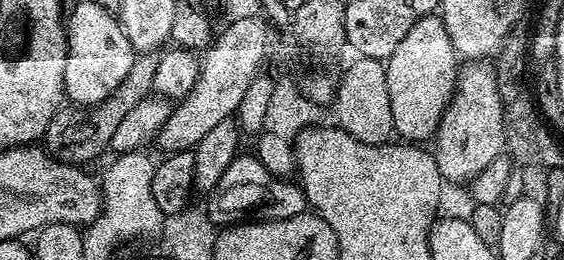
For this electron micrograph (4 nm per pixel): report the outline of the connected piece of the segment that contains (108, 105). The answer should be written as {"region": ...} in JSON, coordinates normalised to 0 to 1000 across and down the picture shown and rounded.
{"region":[[[250,204],[238,231],[230,281],[223,308],[188,369],[188,385],[176,392],[172,408],[158,408],[147,427],[149,438],[135,469],[137,427],[128,415],[108,415],[89,462],[74,535],[78,577],[85,581],[106,623],[121,623],[124,635],[147,642],[152,623],[163,623],[186,573],[197,565],[199,527],[209,496],[209,477],[225,438],[238,419],[254,377],[271,358],[273,277],[280,262],[280,219],[275,204]]]}

